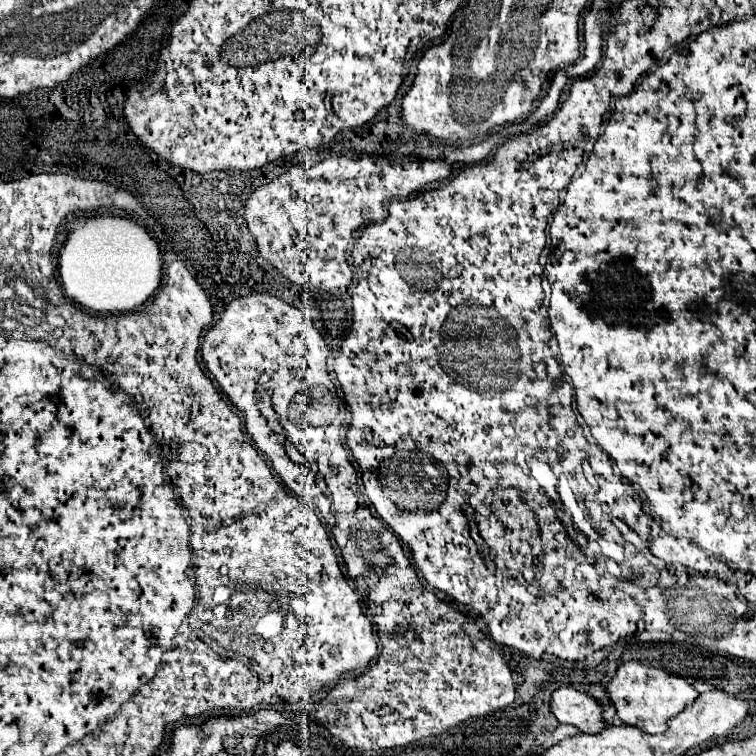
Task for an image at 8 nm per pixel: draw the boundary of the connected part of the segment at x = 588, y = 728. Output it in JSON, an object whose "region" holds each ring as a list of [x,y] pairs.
{"region":[[[559,687],[551,693],[551,713],[559,723],[575,725],[581,733],[599,733],[605,727],[601,705],[573,687]]]}

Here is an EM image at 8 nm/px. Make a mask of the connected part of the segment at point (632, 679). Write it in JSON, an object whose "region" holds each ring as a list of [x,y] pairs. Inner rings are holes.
{"region":[[[627,661],[617,667],[613,679],[607,683],[607,693],[619,719],[627,725],[643,729],[645,733],[663,733],[669,727],[667,721],[691,705],[699,695],[683,677],[671,675],[665,669],[643,665],[641,661]]]}

